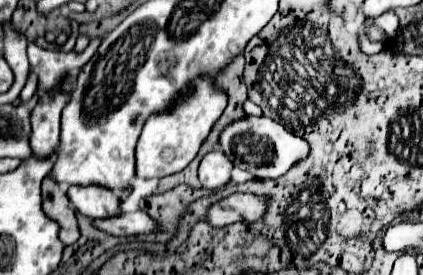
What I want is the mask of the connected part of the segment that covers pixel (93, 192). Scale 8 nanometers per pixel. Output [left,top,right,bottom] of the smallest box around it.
[66,186,122,220]

